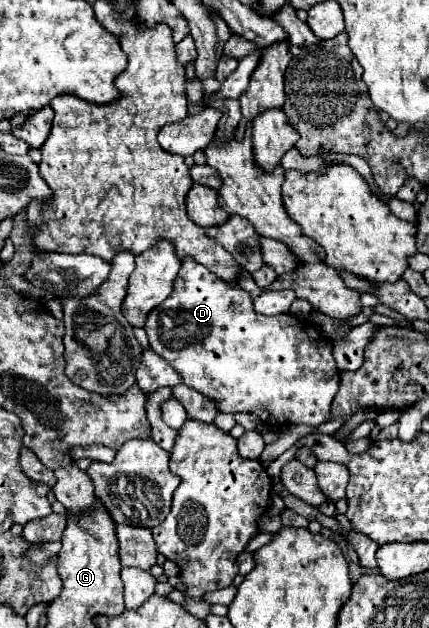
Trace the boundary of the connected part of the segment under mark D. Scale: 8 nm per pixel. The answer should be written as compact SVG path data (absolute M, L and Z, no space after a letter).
M184 260L172 294L148 314L146 334L152 350L180 372L182 382L216 402L220 412L250 412L274 428L286 424L320 426L330 420L330 408L340 386L340 374L332 356L332 342L322 338L322 332L308 322L310 320L304 322L290 314L262 316L254 312L252 298L240 286L232 288L202 264Z

